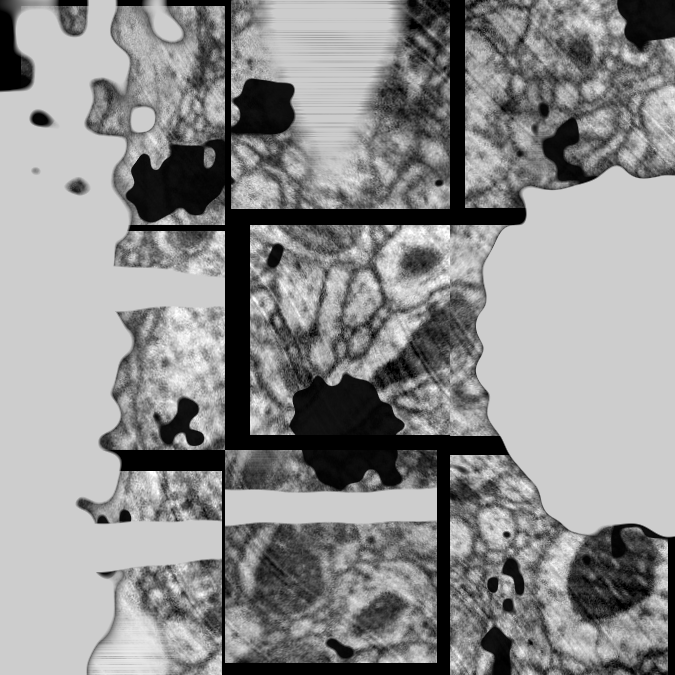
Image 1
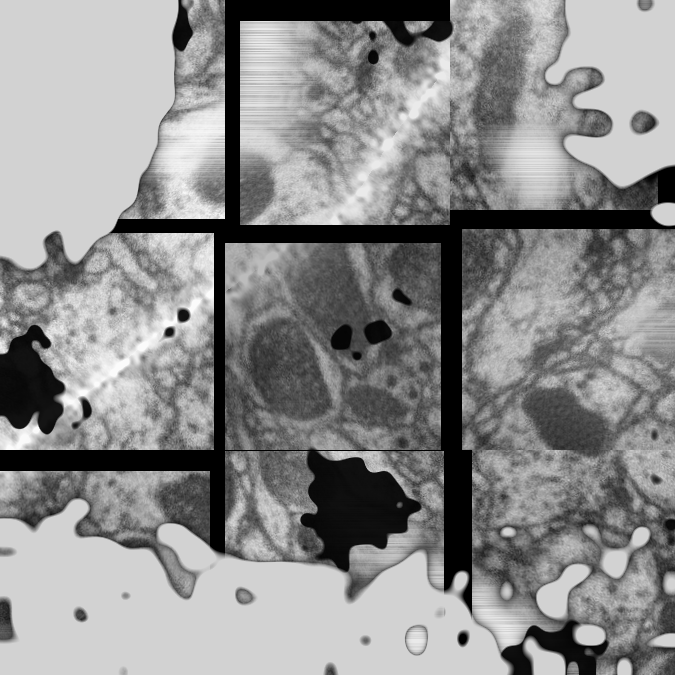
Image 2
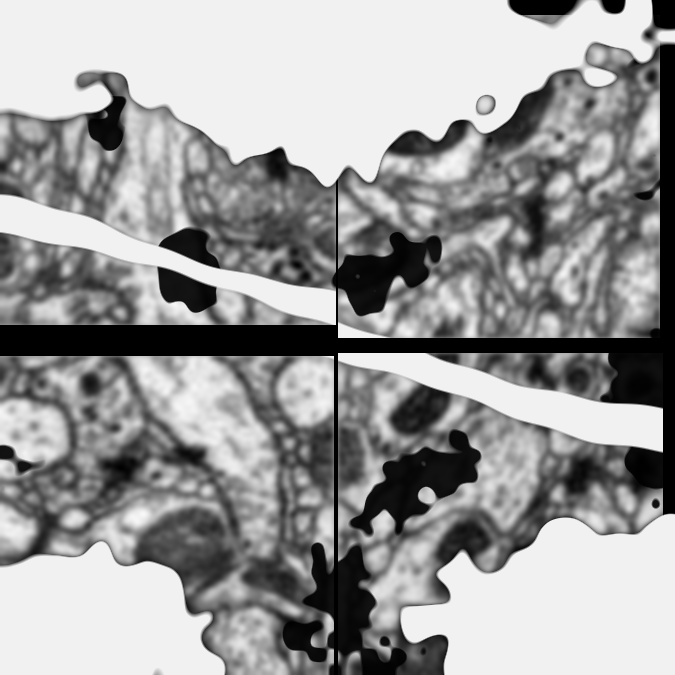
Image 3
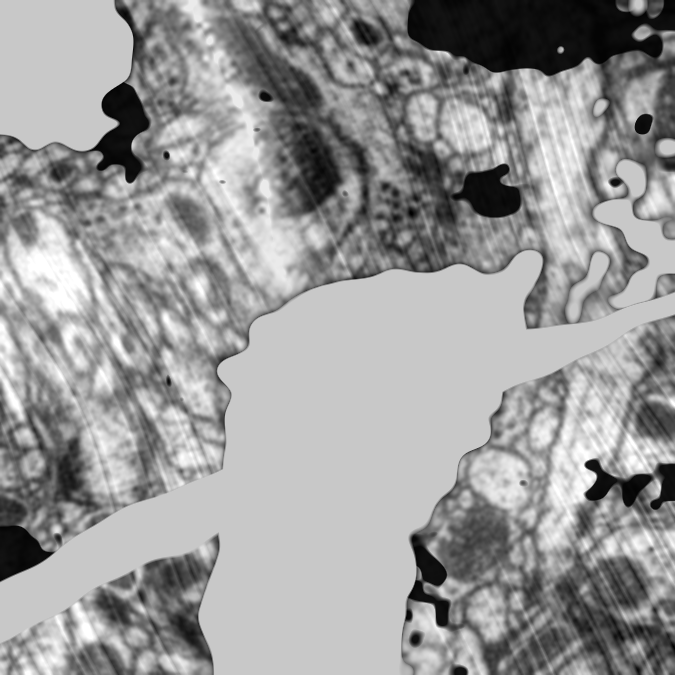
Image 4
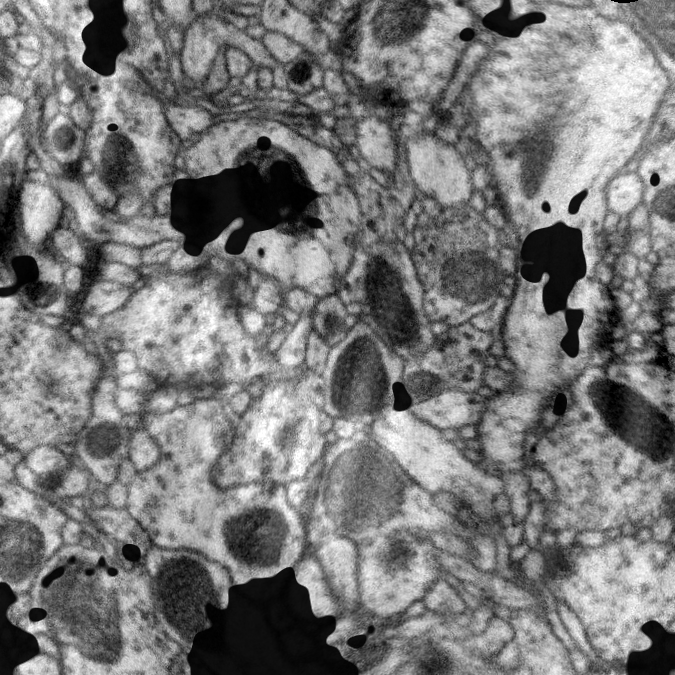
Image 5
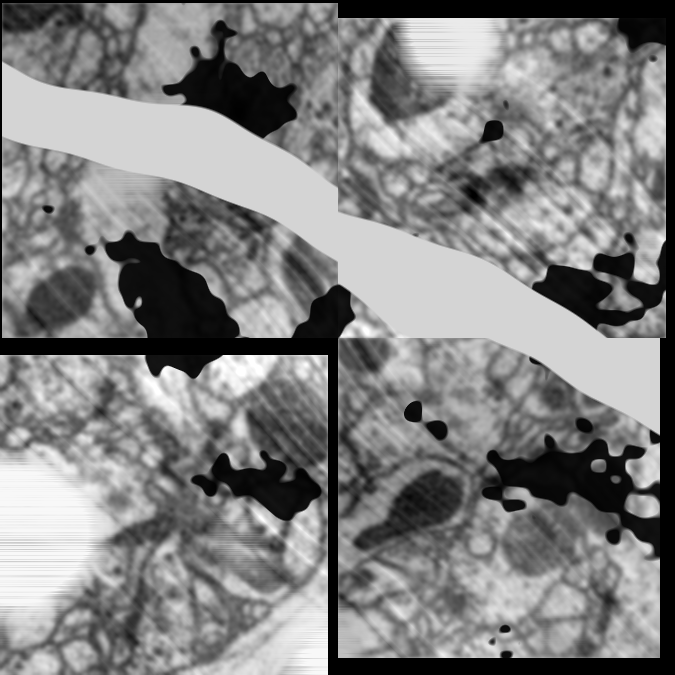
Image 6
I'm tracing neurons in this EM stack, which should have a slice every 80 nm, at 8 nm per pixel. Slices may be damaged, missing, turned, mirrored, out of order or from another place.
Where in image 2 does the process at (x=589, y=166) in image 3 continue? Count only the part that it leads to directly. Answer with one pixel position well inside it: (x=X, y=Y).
(x=29, y=297)

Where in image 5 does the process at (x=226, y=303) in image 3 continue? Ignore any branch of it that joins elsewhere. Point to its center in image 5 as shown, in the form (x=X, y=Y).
(x=455, y=408)

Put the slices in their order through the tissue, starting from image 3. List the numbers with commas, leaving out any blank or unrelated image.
3, 4, 6, 1, 5, 2

